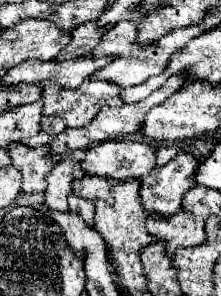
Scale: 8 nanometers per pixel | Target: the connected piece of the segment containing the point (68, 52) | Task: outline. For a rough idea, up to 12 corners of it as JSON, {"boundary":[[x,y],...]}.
{"boundary":[[89,21],[71,31],[71,41],[55,61],[83,57],[107,29]]}

